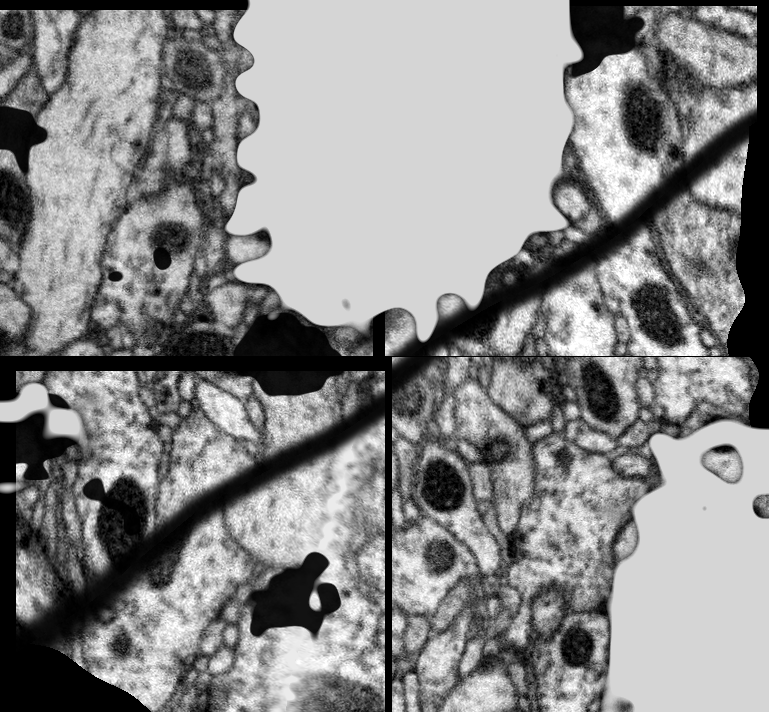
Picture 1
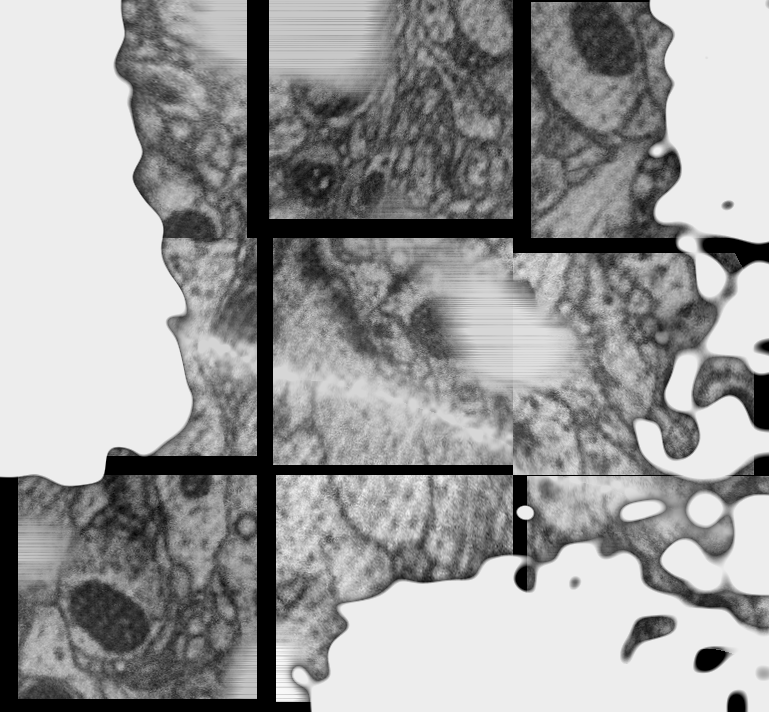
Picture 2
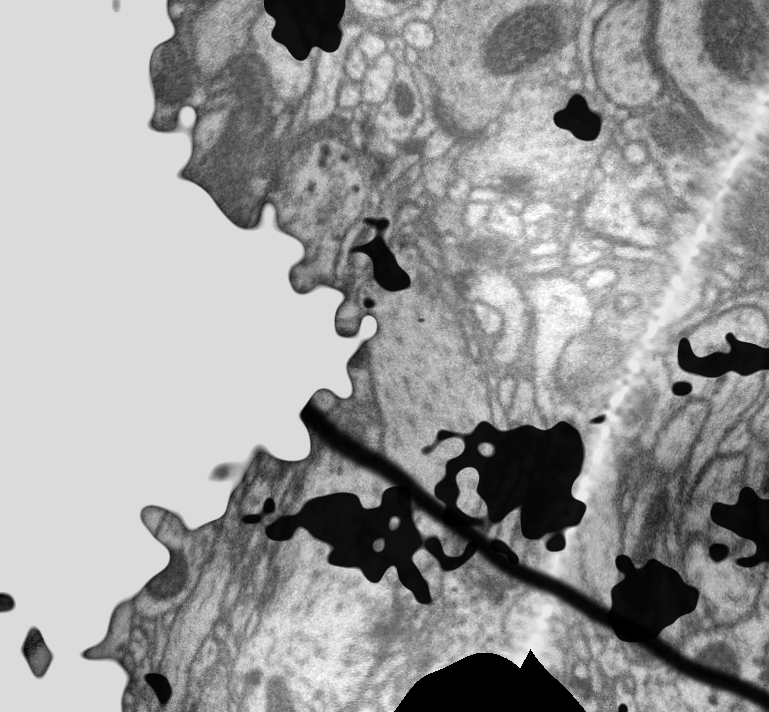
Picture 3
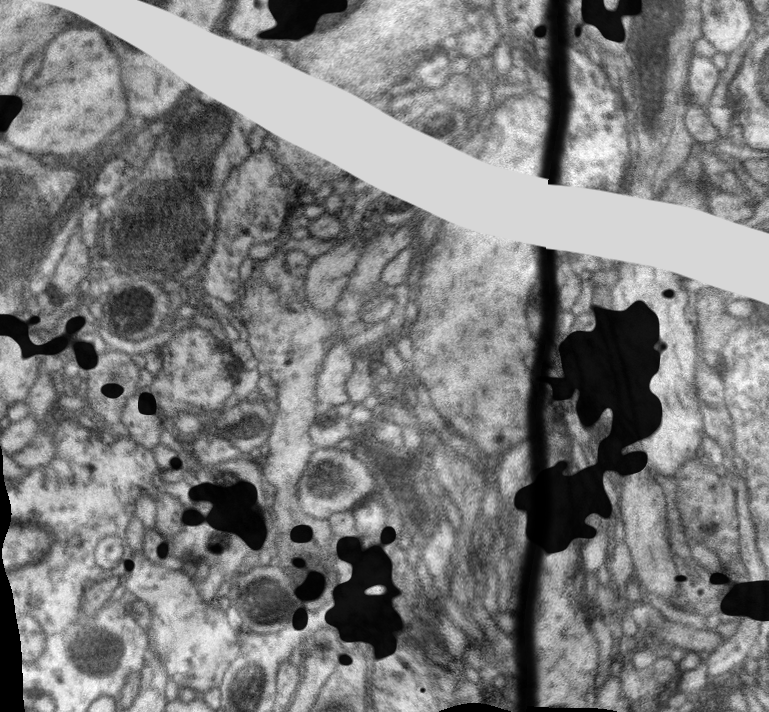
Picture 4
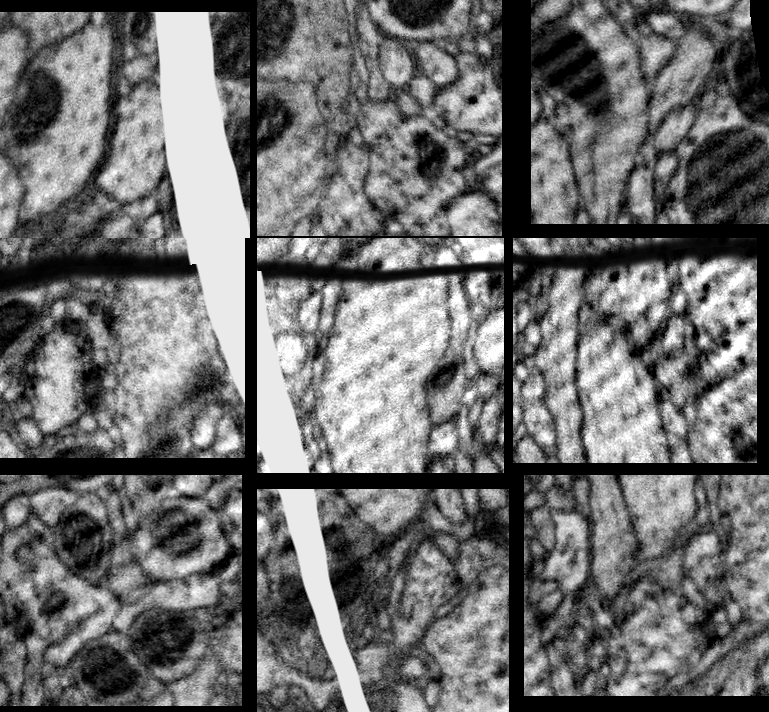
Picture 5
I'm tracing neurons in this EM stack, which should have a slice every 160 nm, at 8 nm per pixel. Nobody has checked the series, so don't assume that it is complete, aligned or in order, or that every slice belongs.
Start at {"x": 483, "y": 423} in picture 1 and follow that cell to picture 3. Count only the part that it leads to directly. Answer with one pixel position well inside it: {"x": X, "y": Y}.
{"x": 675, "y": 440}

